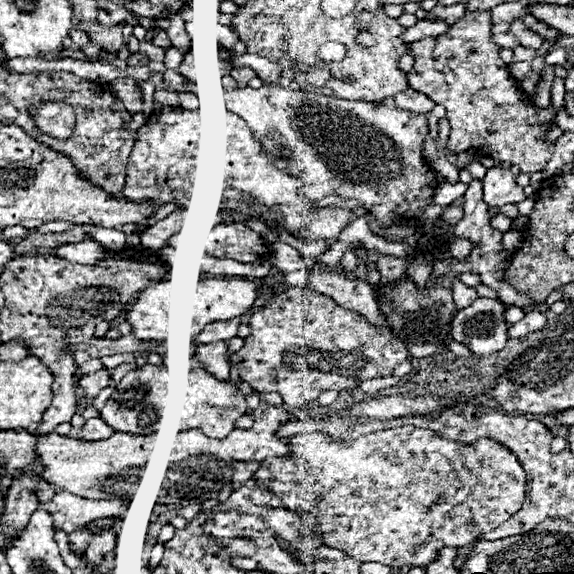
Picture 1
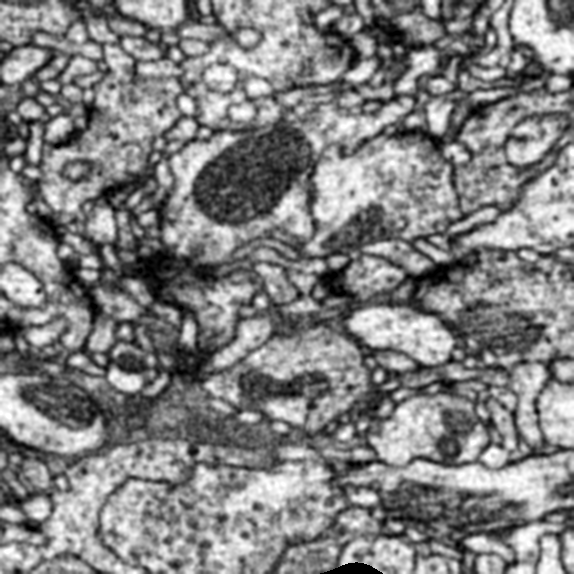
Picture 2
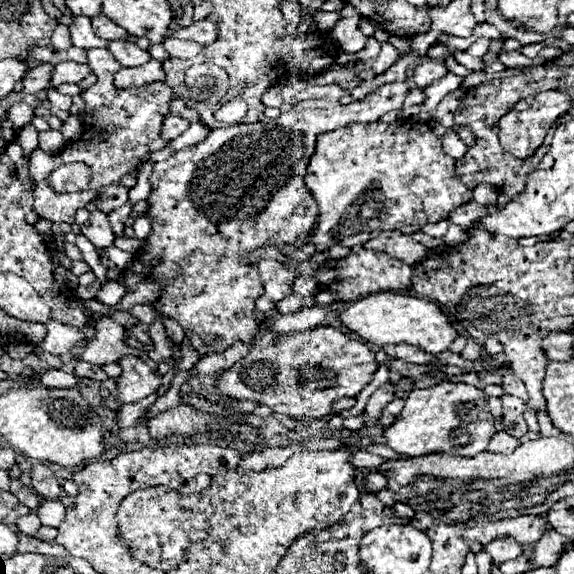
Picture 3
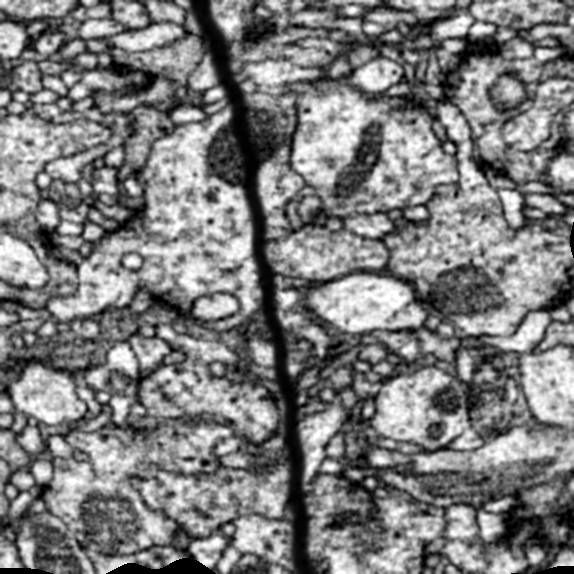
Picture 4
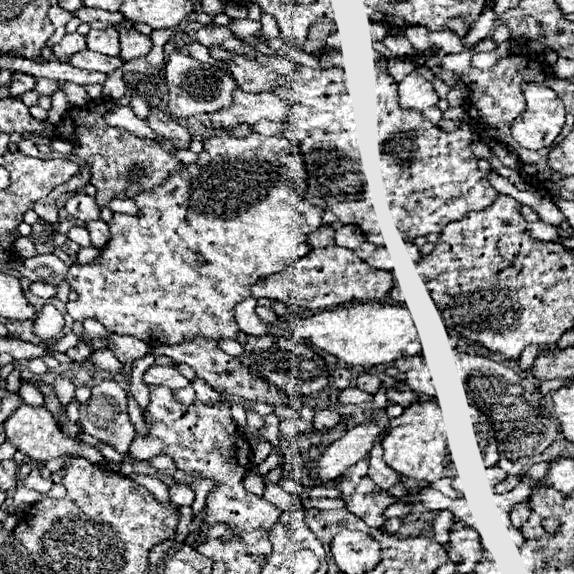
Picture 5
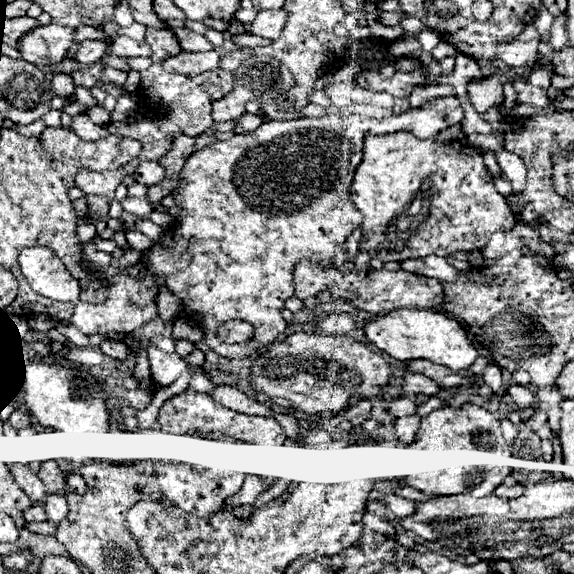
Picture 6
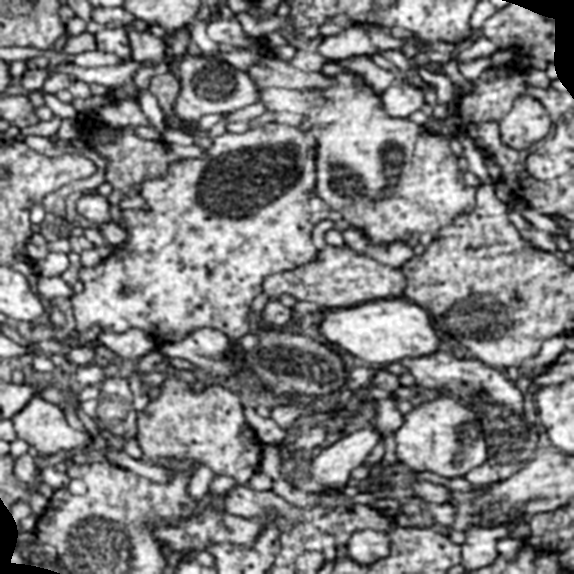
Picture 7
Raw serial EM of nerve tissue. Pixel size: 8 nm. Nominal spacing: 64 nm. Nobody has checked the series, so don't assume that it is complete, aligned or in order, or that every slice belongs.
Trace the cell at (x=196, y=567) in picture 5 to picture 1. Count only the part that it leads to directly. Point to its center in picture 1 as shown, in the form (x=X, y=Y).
(x=441, y=573)

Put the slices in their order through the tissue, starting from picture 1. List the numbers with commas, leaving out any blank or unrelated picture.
1, 2, 3, 6, 4, 7, 5

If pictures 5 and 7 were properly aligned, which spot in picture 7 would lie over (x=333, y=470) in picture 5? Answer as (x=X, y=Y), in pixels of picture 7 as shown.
(x=346, y=466)

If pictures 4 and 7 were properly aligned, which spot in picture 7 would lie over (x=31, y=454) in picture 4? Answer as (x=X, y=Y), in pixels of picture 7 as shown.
(x=29, y=484)

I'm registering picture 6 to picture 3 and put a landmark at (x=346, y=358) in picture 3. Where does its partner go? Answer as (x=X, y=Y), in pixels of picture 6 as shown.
(x=369, y=365)

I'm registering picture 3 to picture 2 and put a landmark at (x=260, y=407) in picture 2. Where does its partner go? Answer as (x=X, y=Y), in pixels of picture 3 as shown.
(x=266, y=404)

